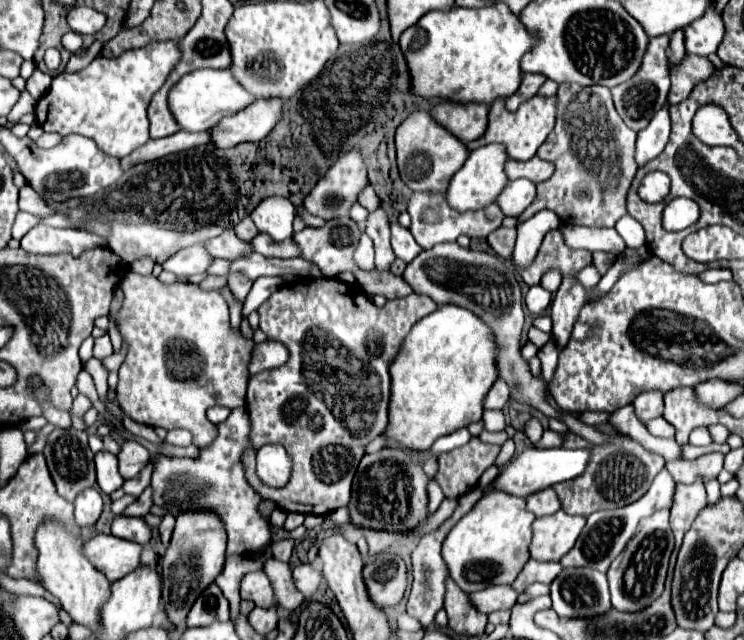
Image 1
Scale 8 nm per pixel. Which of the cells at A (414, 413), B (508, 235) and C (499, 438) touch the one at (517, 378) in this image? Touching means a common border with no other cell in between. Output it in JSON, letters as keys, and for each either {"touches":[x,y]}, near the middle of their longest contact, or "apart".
{"A":{"touches":[485,323]},"B":{"touches":[497,255]},"C":"apart"}

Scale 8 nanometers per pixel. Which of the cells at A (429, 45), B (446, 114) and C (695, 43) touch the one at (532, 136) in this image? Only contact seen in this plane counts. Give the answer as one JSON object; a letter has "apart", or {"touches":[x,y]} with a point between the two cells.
{"A":{"touches":[496,99]},"B":{"touches":[486,127]},"C":"apart"}

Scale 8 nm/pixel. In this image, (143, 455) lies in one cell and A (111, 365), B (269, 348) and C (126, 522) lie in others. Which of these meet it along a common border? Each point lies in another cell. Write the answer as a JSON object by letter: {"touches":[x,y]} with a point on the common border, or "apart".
{"A":"apart","B":"apart","C":"apart"}

